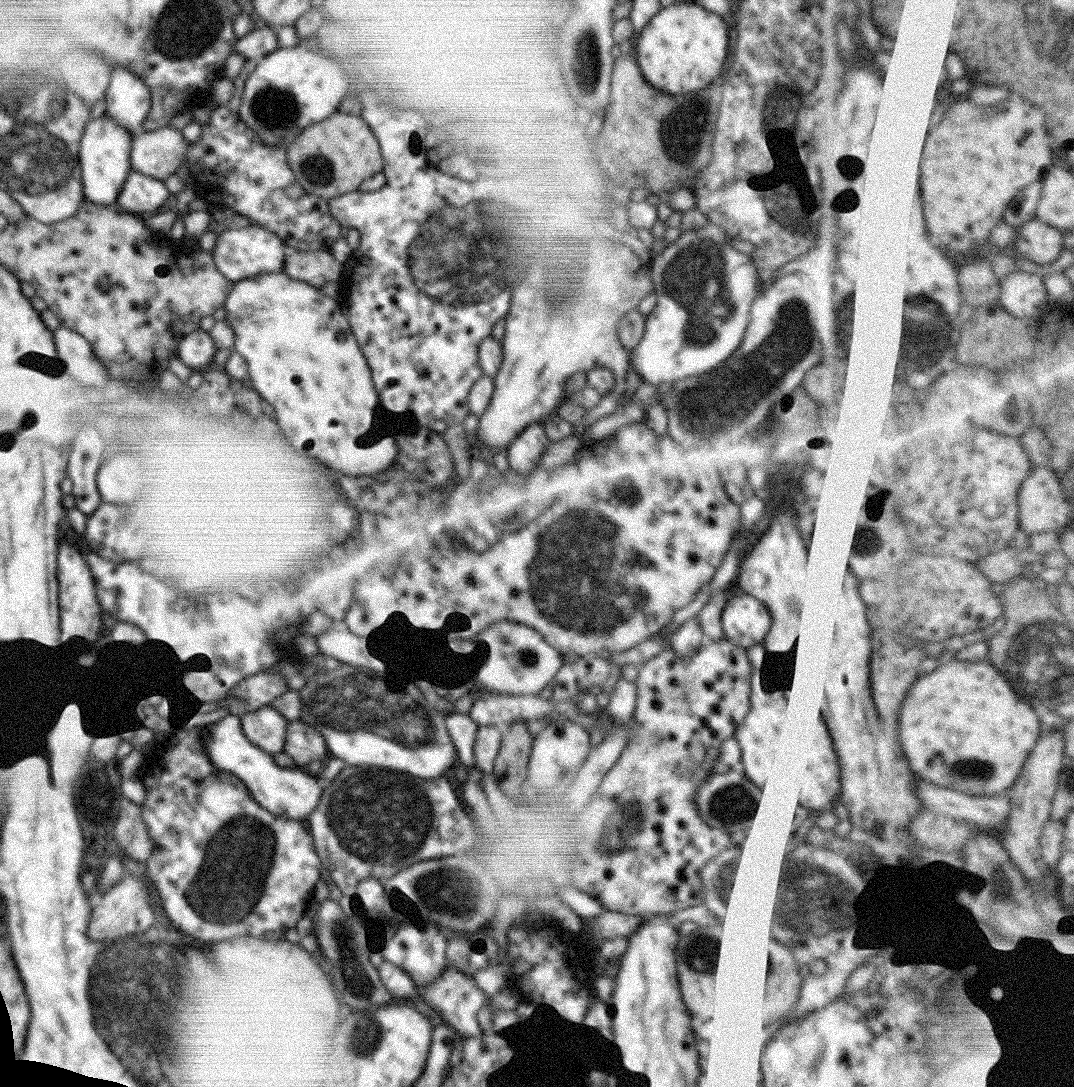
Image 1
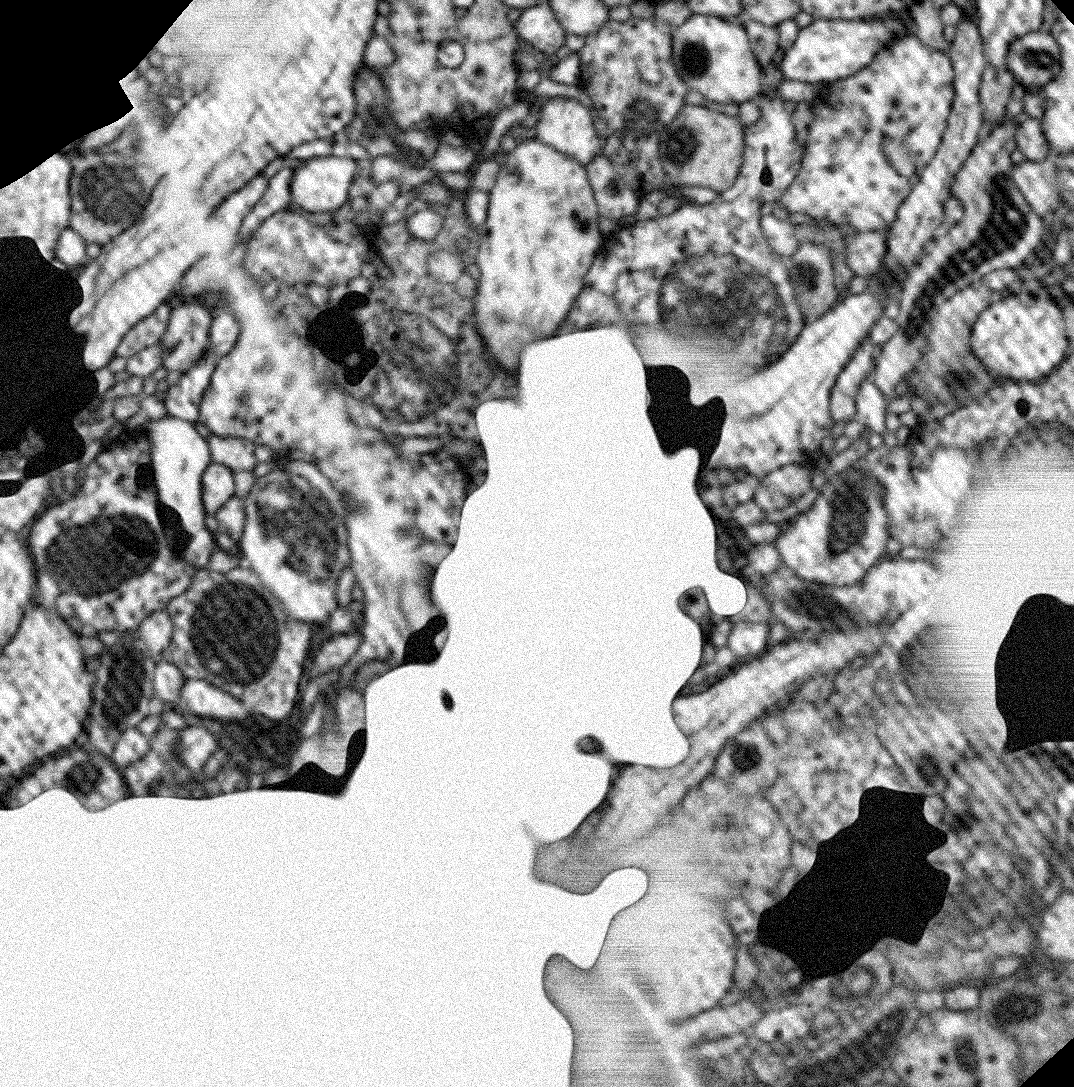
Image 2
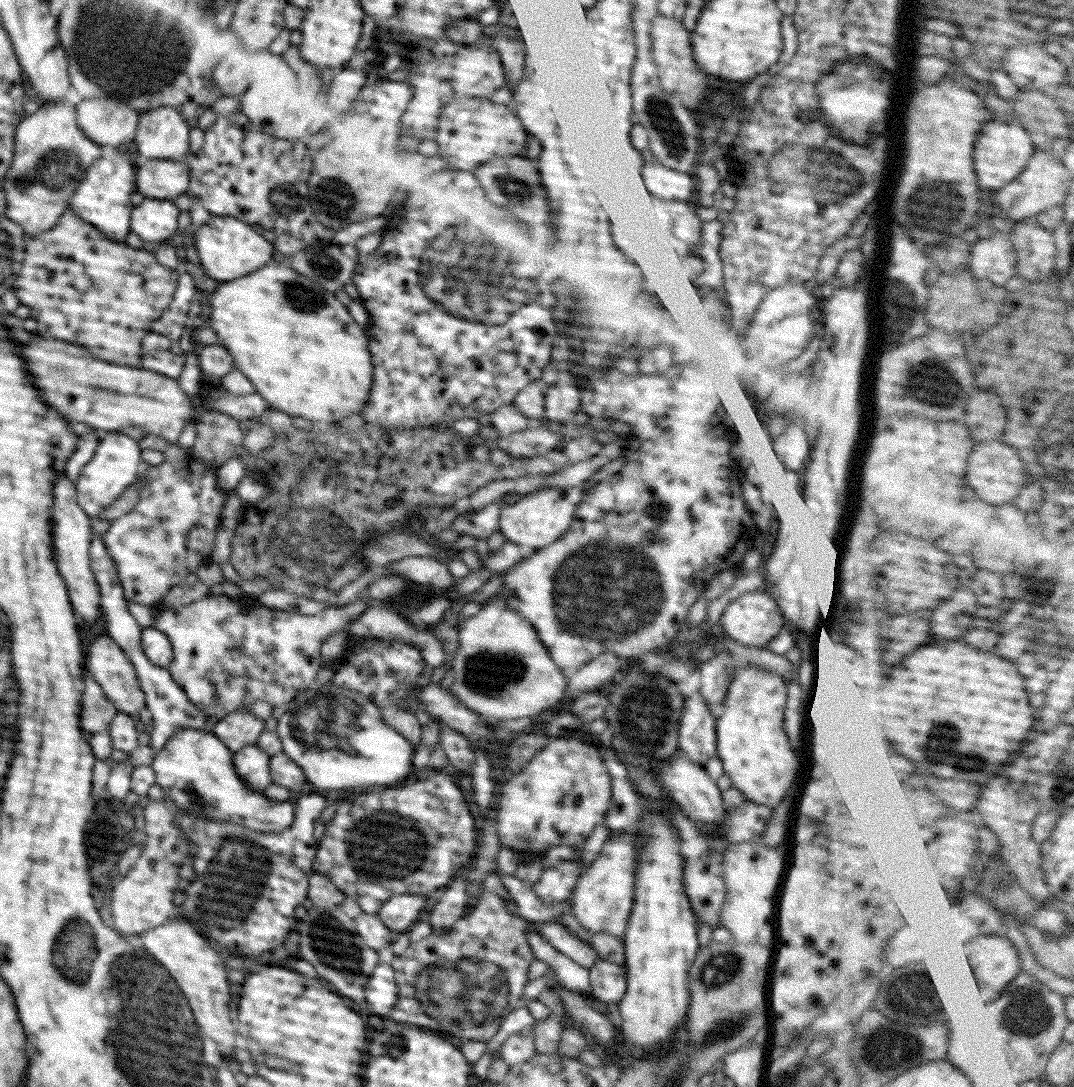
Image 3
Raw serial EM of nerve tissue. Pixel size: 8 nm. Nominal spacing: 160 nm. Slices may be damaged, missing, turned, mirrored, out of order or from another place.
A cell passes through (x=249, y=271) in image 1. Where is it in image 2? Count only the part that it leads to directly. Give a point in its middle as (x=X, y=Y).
(x=565, y=125)

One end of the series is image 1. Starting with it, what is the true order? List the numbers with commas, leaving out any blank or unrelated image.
1, 2, 3

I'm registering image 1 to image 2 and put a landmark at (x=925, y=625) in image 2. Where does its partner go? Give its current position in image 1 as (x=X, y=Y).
(x=832, y=310)

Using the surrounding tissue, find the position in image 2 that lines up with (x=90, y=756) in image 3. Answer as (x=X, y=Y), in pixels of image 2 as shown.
(x=100, y=356)

